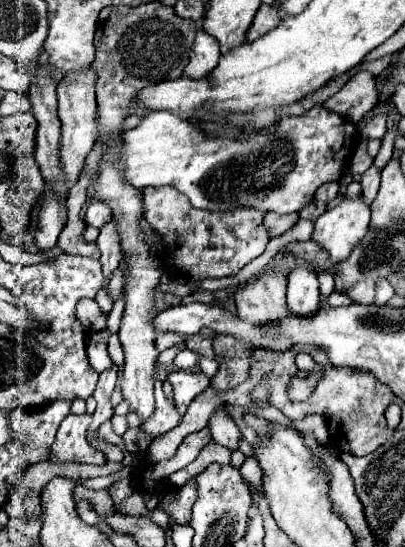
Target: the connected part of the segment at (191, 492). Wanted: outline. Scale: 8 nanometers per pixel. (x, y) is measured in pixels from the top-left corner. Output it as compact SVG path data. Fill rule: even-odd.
M192 478L186 486L182 486L178 490L178 494L176 494L174 500L162 500L158 506L164 508L176 522L188 524L194 500L196 500L196 486L194 486L194 478Z

